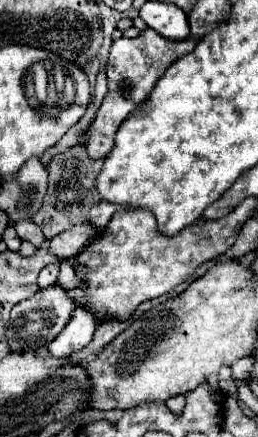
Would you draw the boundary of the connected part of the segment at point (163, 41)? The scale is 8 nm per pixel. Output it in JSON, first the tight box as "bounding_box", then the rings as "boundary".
{"bounding_box":[87,28,197,158],"boundary":[[[151,28],[139,32],[137,38],[119,38],[111,46],[111,54],[107,60],[107,94],[97,110],[97,118],[87,130],[87,150],[91,158],[105,158],[113,148],[113,138],[119,124],[127,118],[131,110],[135,110],[147,94],[153,90],[155,82],[165,74],[165,70],[181,56],[193,52],[197,46],[195,38],[185,40],[169,40],[157,34]]]}

